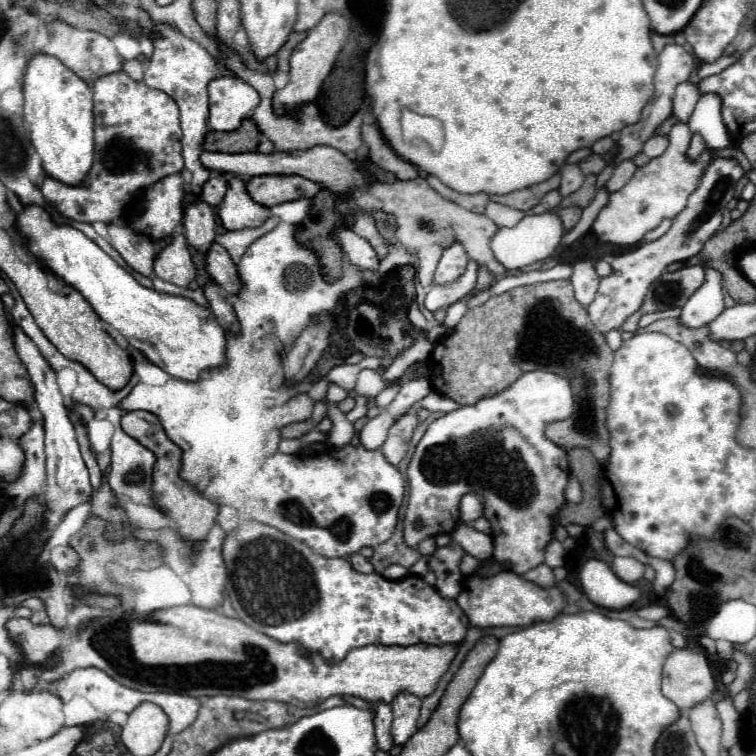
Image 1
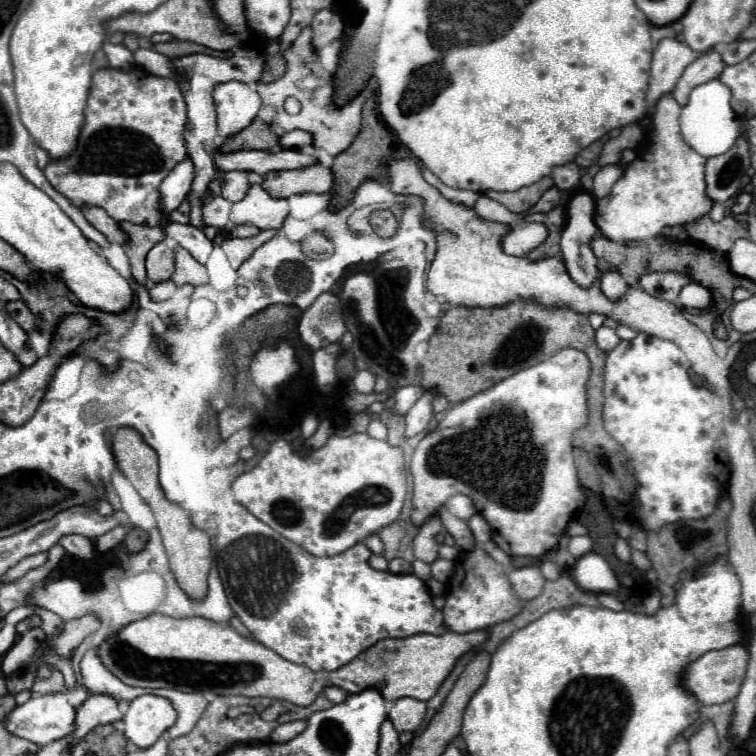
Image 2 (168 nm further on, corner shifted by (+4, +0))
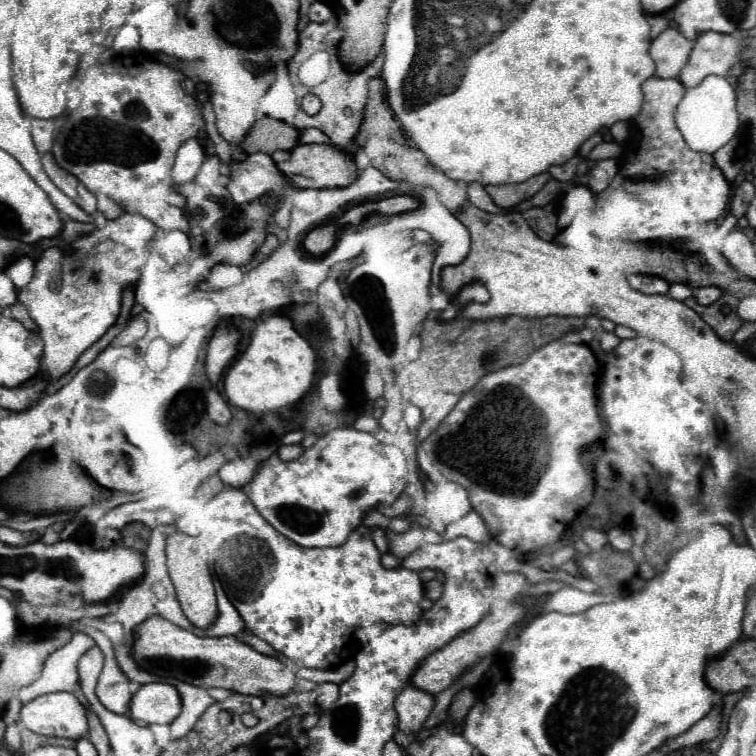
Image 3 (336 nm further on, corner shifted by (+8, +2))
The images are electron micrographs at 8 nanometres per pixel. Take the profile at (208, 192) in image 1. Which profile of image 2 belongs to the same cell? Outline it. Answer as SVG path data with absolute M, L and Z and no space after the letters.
M229 171L225 173L223 197L229 201L241 201L249 191L249 171Z

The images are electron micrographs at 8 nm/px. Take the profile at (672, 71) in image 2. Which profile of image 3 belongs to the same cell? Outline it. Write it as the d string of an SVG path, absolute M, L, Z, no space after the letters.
M665 29L649 49L649 55L655 61L655 77L675 79L687 63L691 49L693 41L685 39L677 29Z

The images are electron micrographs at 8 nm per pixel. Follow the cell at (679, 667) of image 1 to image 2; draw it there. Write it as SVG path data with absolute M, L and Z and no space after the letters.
M731 645L727 649L719 649L719 651L709 651L703 657L699 657L697 661L693 661L687 671L685 671L685 679L683 679L683 687L691 693L695 693L695 697L703 703L703 705L711 705L711 703L725 703L737 697L739 687L743 683L745 677L745 667L749 663L749 651L745 645Z

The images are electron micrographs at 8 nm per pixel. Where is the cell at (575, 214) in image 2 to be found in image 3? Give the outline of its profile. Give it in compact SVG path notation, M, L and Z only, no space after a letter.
M571 187L565 197L563 197L563 205L561 205L561 211L559 211L559 231L567 229L573 221L573 217L583 211L583 205L595 205L595 195L587 189L587 187Z

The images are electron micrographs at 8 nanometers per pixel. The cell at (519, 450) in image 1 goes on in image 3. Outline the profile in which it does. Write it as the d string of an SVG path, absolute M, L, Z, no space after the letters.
M551 341L545 347L537 349L525 363L521 365L511 365L505 367L501 371L489 373L485 375L469 393L465 393L461 397L461 401L455 405L455 409L445 417L445 421L437 427L437 431L433 431L425 441L421 441L421 445L417 447L417 465L421 469L421 475L427 477L429 481L433 481L435 485L445 483L445 481L453 481L465 487L465 491L469 493L471 505L473 509L483 517L483 521L487 523L487 529L491 533L491 537L509 549L519 549L521 553L529 553L535 551L539 547L551 545L555 541L559 541L559 537L563 535L563 531L567 529L567 525L575 519L575 515L585 509L591 499L593 499L593 477L583 469L583 465L579 463L579 451L587 445L591 445L593 441L603 437L603 427L599 421L599 411L597 411L597 399L595 399L595 381L597 381L597 361L593 351L579 343L579 345L569 345L563 341Z

